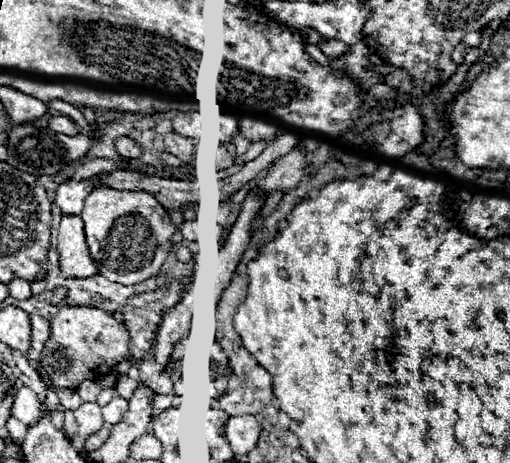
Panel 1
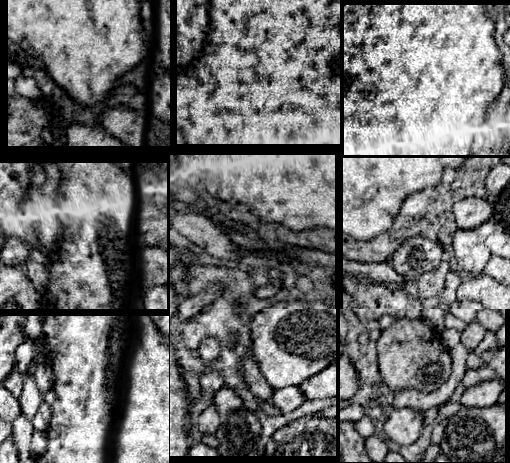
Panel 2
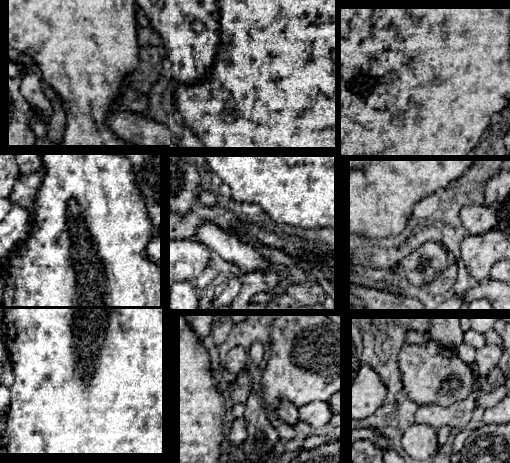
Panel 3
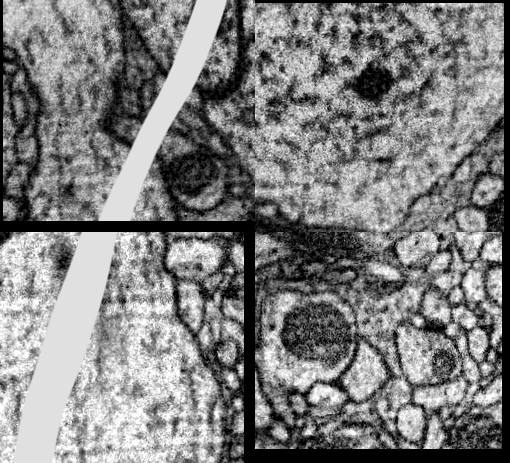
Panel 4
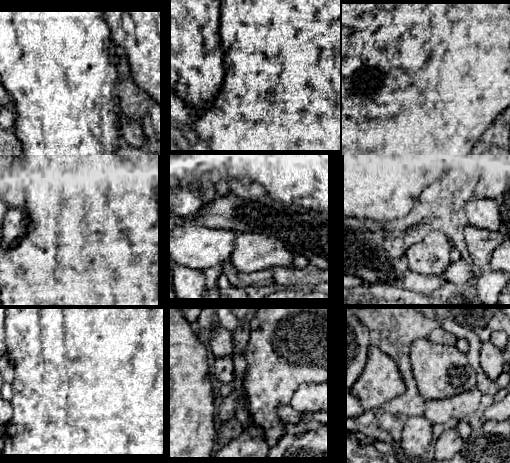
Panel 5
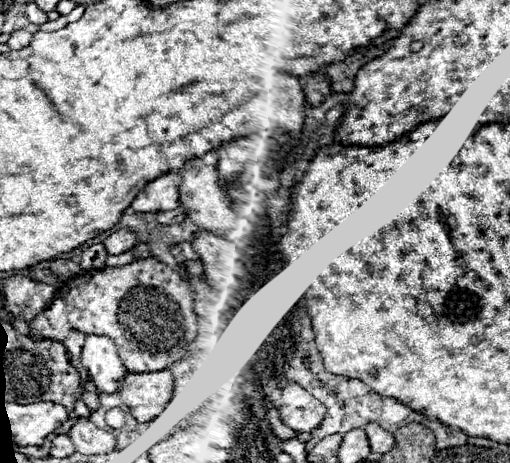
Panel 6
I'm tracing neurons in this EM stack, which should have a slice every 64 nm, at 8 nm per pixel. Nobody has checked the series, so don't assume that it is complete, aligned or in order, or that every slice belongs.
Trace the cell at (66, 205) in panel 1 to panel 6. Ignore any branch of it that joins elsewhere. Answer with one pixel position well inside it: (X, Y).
(100, 360)

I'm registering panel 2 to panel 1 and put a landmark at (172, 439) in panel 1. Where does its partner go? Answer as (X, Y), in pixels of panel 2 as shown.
(486, 250)

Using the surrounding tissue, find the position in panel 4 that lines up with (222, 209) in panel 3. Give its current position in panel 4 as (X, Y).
(243, 200)

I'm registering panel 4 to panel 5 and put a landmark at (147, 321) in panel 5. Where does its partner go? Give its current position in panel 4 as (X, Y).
(151, 335)

